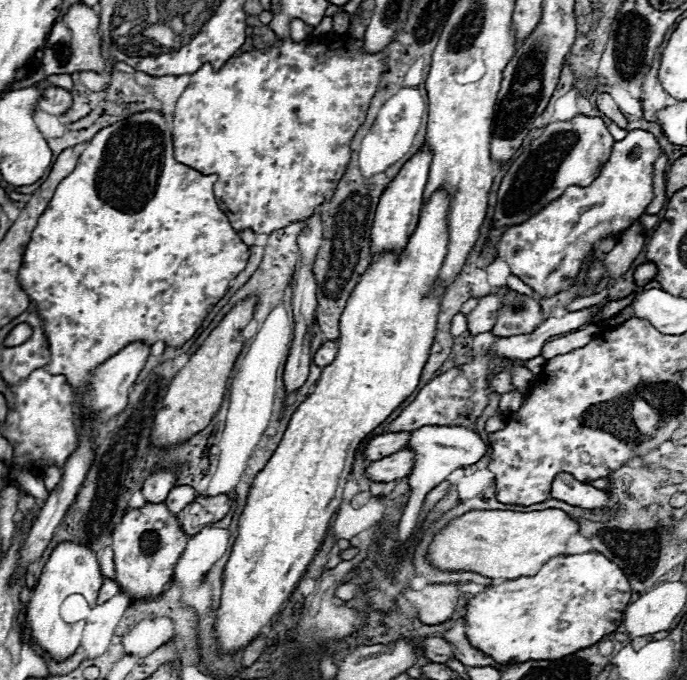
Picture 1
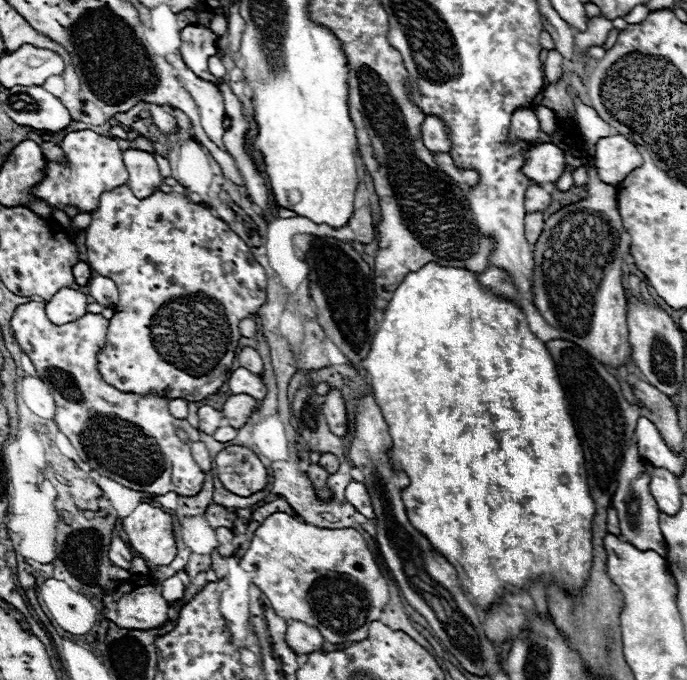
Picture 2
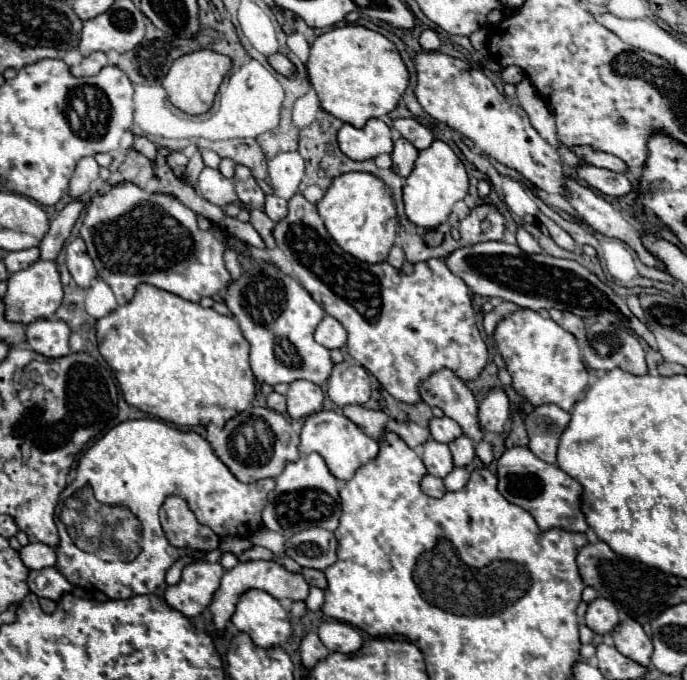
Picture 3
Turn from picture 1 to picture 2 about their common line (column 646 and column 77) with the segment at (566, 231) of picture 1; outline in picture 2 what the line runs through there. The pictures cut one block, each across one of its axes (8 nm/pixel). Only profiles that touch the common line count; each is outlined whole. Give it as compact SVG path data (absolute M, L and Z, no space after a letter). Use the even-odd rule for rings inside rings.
M80 130L66 134L64 142L60 144L66 152L68 166L48 162L48 172L42 184L34 188L34 194L40 196L44 202L52 204L54 208L64 208L68 204L78 206L80 212L92 212L96 210L96 204L100 202L100 196L108 188L116 188L116 184L128 182L128 170L122 160L122 150L118 148L116 140L110 140L106 136L98 136L92 130Z

